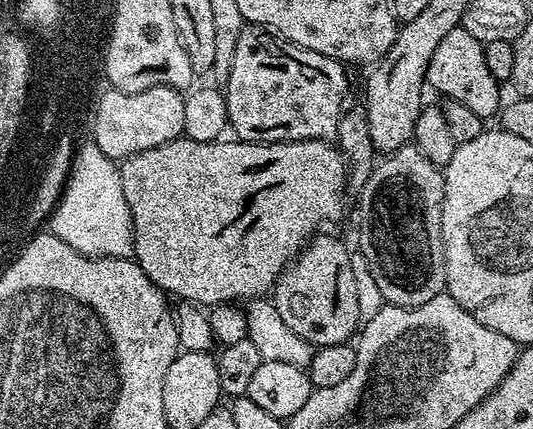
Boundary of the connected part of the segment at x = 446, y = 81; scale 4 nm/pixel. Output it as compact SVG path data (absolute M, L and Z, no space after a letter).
M461 25L452 29L452 33L448 33L448 37L436 45L436 53L432 53L432 61L426 66L426 81L440 94L447 95L447 100L468 105L472 113L483 117L497 116L503 102L498 92L500 81L488 73L488 61L484 61L484 44L476 41L476 37L472 37L472 33L468 33Z

